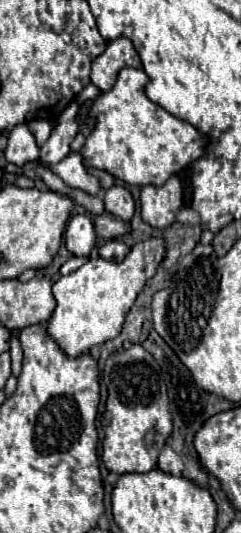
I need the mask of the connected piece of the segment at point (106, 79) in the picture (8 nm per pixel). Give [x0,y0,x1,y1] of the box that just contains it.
[91,37,141,91]

